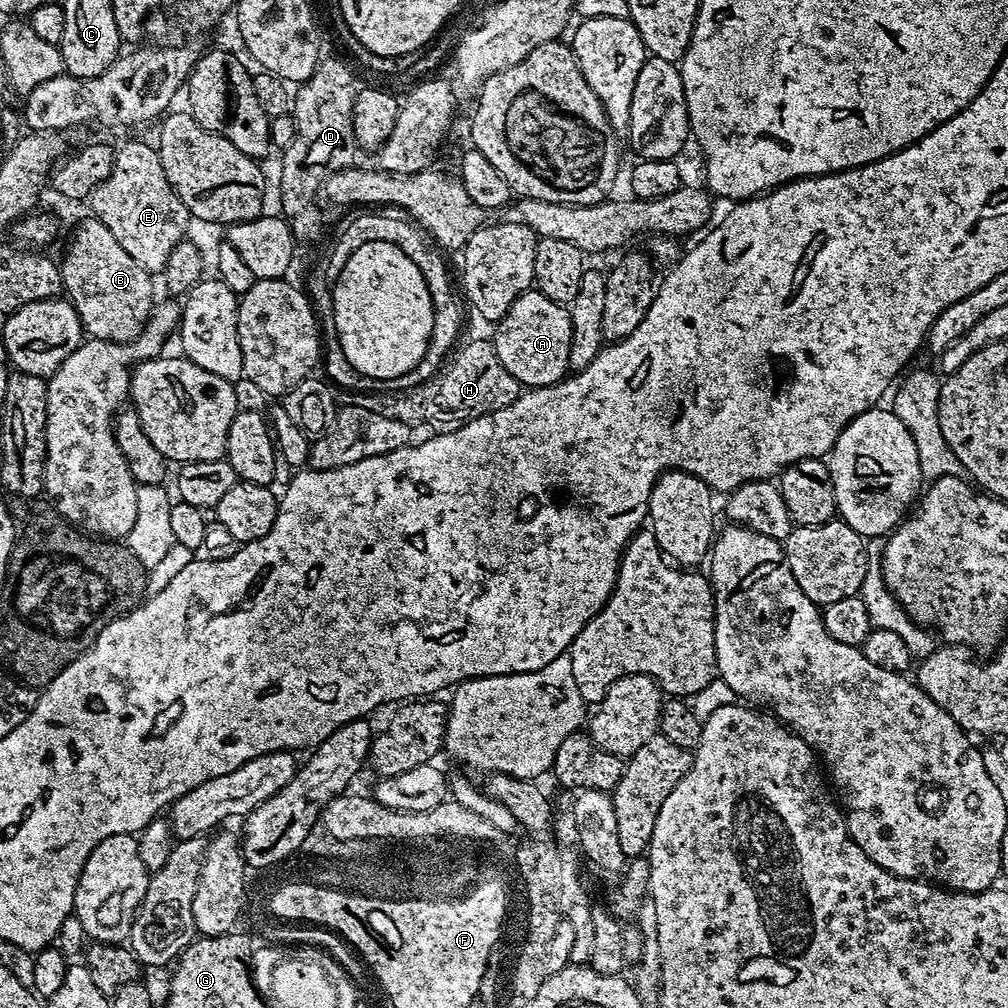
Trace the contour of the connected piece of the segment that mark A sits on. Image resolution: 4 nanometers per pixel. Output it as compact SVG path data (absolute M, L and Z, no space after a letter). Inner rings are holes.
M529 290L512 303L495 328L494 343L498 358L525 389L550 386L569 375L572 317L565 305L556 304L540 292Z

